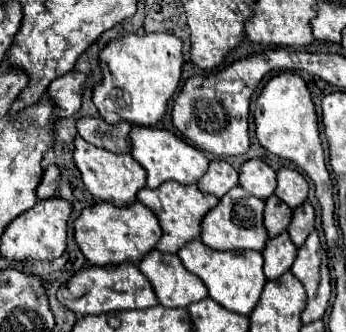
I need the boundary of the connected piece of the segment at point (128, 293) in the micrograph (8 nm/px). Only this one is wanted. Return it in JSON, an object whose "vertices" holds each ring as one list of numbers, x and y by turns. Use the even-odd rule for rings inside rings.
{"vertices":[[122,263,114,267,84,267,72,279,72,295,62,297,62,305,78,315,100,315,110,311,126,311,126,309,146,309,158,305,158,299,152,291,152,285,140,273,136,263],[78,291,84,291,78,295]]}

